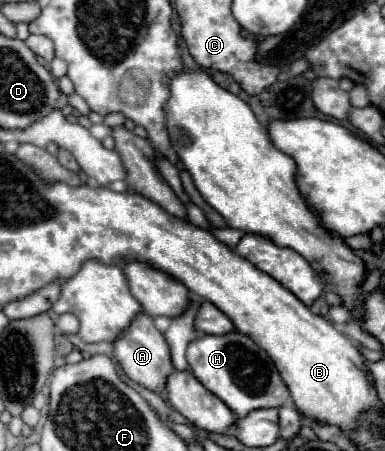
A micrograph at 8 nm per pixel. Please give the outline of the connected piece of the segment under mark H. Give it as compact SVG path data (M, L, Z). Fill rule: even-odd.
M230 331L226 335L200 335L188 345L186 359L198 381L212 391L216 397L220 397L228 409L236 417L244 417L254 409L270 409L270 407L282 407L286 403L288 387L284 387L284 381L280 379L280 373L276 371L272 359L268 359L264 351L264 375L262 375L262 351L242 335L240 331Z

